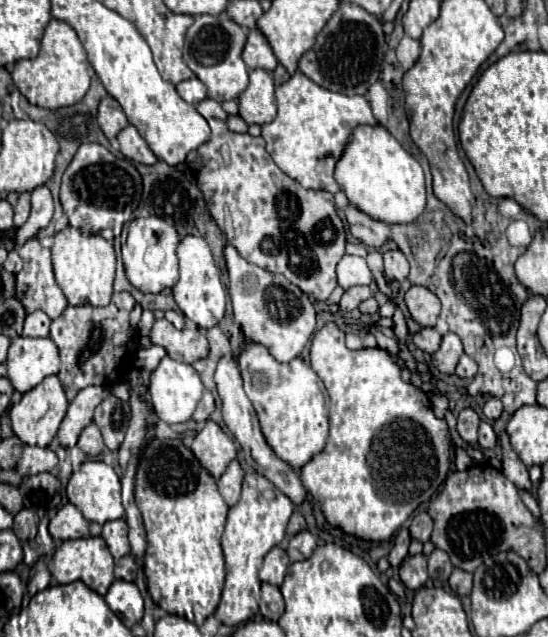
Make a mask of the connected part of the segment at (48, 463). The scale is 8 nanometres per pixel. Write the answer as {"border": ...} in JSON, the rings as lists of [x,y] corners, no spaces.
{"border":[[[25,445],[23,447],[23,455],[17,463],[17,471],[21,475],[37,475],[37,473],[43,473],[43,471],[53,471],[57,465],[57,455],[45,447],[29,447]]]}

